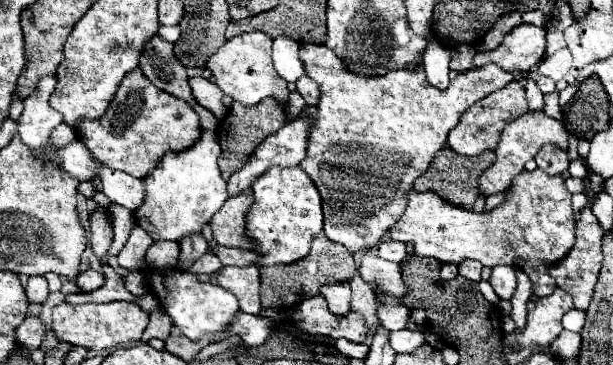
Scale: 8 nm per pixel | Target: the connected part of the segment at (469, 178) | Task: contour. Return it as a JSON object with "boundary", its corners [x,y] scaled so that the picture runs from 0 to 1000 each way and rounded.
{"boundary":[[[731,403],[718,408],[711,419],[711,430],[705,436],[698,468],[679,490],[675,501],[675,523],[679,529],[692,529],[692,523],[708,523],[715,540],[721,540],[724,551],[757,567],[757,573],[770,573],[777,540],[780,540],[780,485],[809,441],[809,419],[806,414],[790,414],[786,425],[767,436],[767,430],[750,430],[741,425],[741,414],[734,414]]]}

